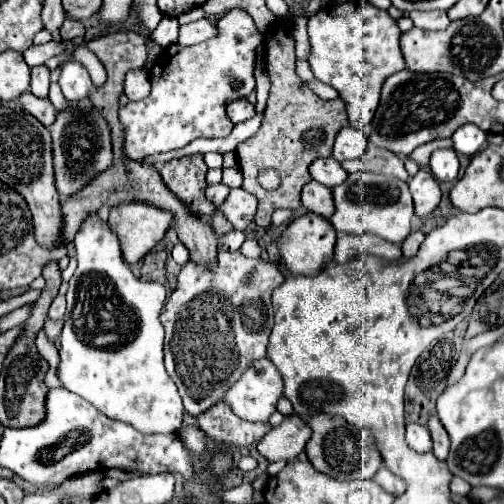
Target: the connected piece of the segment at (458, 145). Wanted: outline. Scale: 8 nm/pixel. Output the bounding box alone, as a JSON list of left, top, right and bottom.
[452,124,488,156]

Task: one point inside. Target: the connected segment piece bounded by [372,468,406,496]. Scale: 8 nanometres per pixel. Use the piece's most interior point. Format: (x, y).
(387, 480)

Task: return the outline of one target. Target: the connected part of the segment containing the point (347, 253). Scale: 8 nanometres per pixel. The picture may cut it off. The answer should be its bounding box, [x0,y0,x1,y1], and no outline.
[334,234,402,264]

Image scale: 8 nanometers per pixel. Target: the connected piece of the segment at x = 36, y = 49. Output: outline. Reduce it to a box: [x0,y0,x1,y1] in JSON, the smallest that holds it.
[24,42,63,68]

